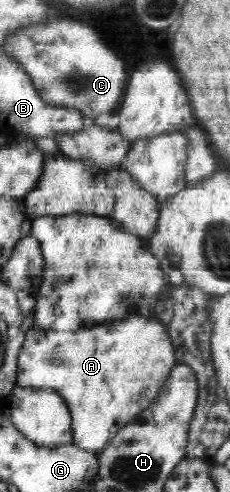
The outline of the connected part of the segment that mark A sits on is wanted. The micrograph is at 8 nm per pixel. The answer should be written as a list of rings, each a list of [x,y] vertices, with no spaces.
[[[142,314],[87,330],[51,331],[33,326],[19,352],[16,384],[59,392],[71,412],[73,444],[98,453],[139,412],[150,408],[177,362],[166,325]]]

